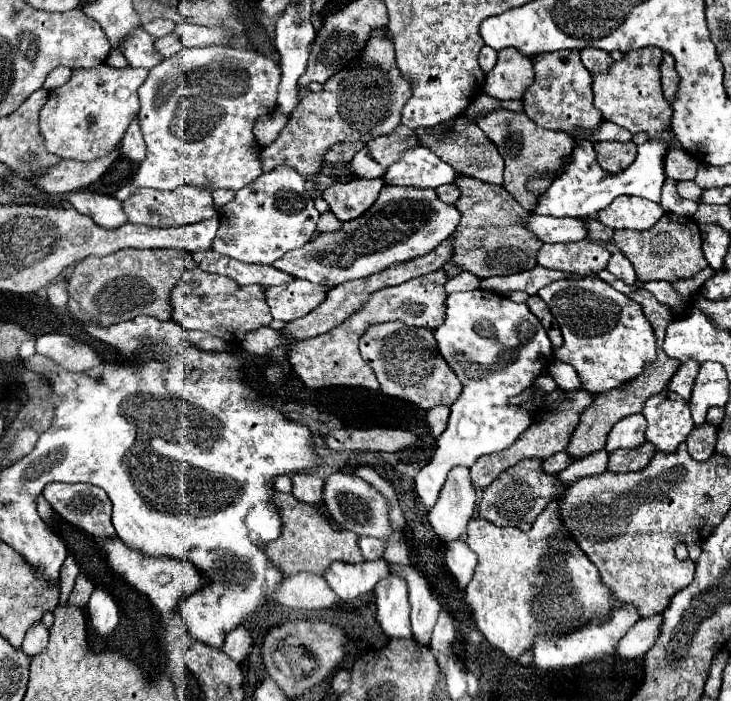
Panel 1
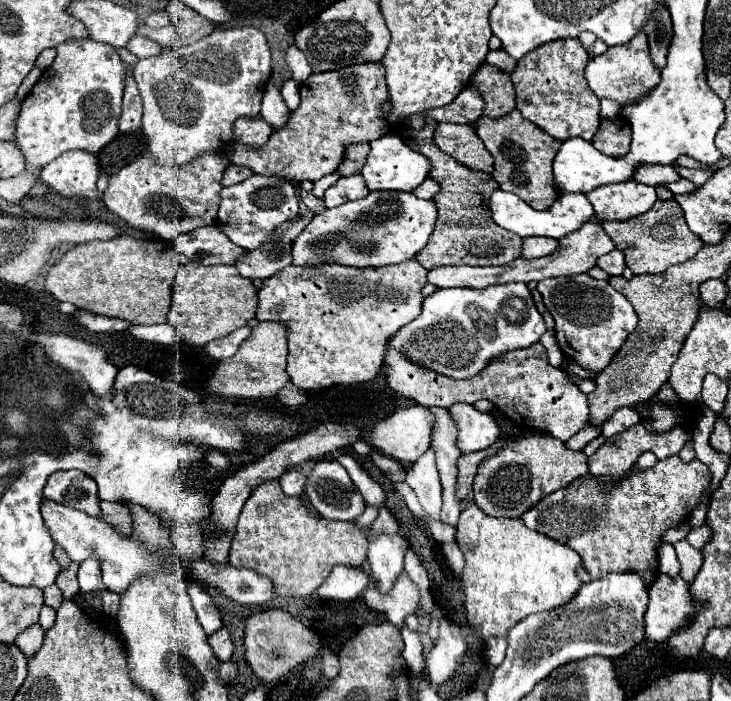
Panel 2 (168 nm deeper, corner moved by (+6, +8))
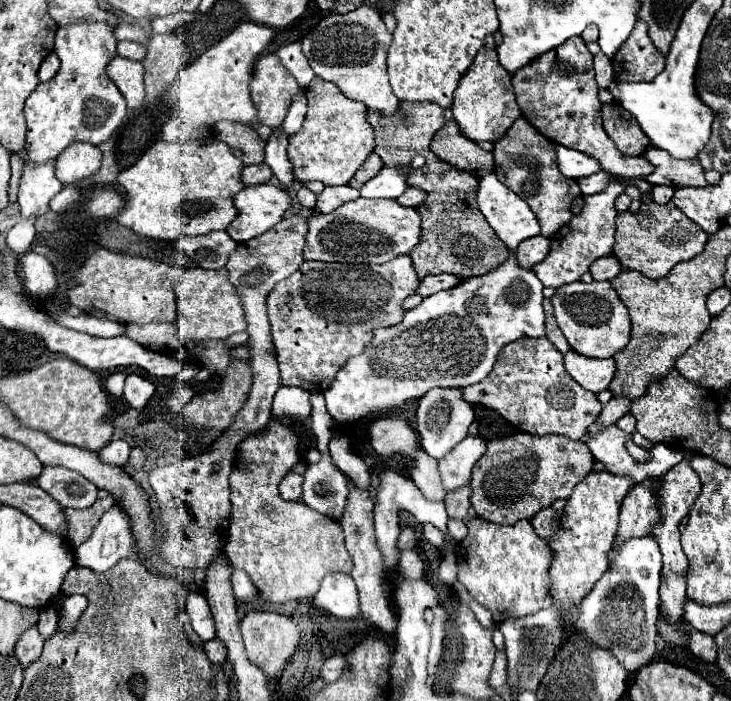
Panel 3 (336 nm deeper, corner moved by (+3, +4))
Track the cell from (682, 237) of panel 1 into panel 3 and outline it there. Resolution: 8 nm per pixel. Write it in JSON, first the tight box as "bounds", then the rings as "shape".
{"bounds":[615,203,707,279],"shape":[[[673,203],[667,205],[641,205],[637,213],[619,213],[617,215],[617,233],[615,233],[615,257],[621,261],[623,267],[643,273],[649,279],[665,277],[677,263],[689,261],[691,257],[699,255],[705,249],[707,233],[699,229],[689,217],[683,217]]]}

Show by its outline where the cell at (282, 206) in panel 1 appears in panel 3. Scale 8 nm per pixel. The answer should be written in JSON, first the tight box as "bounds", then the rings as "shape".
{"bounds":[227,183,293,243],"shape":[[[263,183],[239,191],[233,199],[233,205],[237,209],[237,217],[227,227],[227,233],[237,243],[243,243],[263,235],[275,223],[279,223],[283,215],[293,207],[293,199],[285,189]]]}

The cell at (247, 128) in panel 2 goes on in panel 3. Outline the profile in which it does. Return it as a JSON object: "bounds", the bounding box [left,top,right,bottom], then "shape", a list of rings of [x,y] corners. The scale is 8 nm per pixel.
{"bounds":[215,121,265,165],"shape":[[[219,121],[215,125],[215,137],[227,143],[231,149],[241,149],[245,165],[263,163],[265,141],[259,137],[255,129],[235,121]]]}

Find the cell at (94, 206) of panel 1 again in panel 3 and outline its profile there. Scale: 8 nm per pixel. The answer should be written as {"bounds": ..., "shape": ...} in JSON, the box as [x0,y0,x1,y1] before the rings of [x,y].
{"bounds":[55,143,101,185],"shape":[[[71,143],[55,165],[55,175],[63,185],[77,185],[95,175],[101,167],[101,149],[89,143]]]}

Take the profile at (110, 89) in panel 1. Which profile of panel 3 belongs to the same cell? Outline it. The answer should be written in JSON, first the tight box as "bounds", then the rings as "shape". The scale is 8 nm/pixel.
{"bounds":[25,23,127,163],"shape":[[[75,23],[67,27],[59,27],[55,37],[55,53],[61,61],[57,75],[47,81],[39,83],[37,89],[29,95],[25,103],[25,119],[27,119],[27,163],[47,163],[59,157],[63,149],[75,141],[101,145],[113,137],[113,133],[125,123],[127,107],[125,97],[119,93],[117,85],[113,85],[111,77],[107,77],[107,65],[111,59],[117,57],[117,39],[113,31],[105,23]]]}

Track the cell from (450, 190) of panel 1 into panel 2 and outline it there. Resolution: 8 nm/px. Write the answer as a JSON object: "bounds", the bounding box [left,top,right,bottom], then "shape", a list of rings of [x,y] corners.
{"bounds":[412,179,438,199],"shape":[[[424,179],[424,183],[418,185],[412,193],[416,193],[418,199],[432,199],[436,191],[438,191],[438,189],[436,189],[436,183],[434,183],[432,179]]]}

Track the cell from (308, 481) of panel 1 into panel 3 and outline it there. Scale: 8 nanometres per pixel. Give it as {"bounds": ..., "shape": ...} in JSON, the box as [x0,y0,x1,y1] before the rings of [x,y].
{"bounds":[279,471,303,501],"shape":[[[289,471],[283,477],[283,481],[279,483],[279,493],[281,493],[283,499],[297,501],[297,499],[301,499],[301,493],[303,493],[301,485],[303,485],[303,477],[297,475],[297,473],[293,473],[293,471]]]}

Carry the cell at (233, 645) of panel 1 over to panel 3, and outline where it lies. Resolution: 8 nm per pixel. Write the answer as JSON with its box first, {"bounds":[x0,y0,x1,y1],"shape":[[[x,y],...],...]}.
{"bounds":[203,637,227,665],"shape":[[[217,637],[211,639],[211,641],[207,641],[207,643],[203,643],[203,649],[205,649],[207,657],[209,657],[213,663],[223,665],[223,663],[227,661],[227,647],[225,647],[223,641],[219,641]]]}

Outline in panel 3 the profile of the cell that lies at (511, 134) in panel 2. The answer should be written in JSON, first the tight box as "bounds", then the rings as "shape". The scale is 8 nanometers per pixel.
{"bounds":[493,117,581,237],"shape":[[[519,117],[507,133],[493,143],[493,157],[495,157],[495,175],[503,185],[513,189],[537,215],[541,223],[541,235],[551,237],[555,235],[569,219],[571,219],[571,201],[581,195],[579,185],[573,179],[563,177],[557,167],[557,151],[555,145],[543,137],[527,119]]]}

